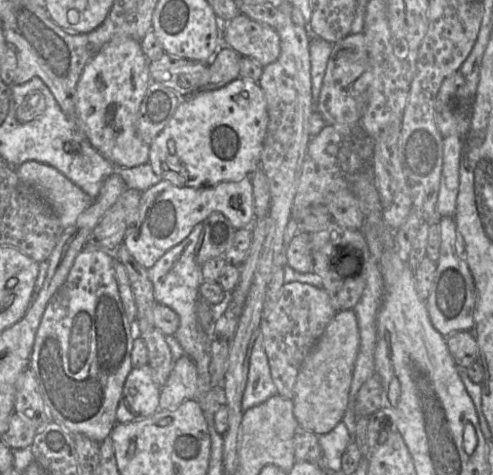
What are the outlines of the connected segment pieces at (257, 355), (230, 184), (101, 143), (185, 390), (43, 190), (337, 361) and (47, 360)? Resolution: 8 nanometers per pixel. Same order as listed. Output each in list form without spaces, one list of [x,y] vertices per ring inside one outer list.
[[[259,332],[250,356],[248,378],[242,398],[242,409],[246,411],[262,404],[276,394],[278,392],[264,350],[263,335]]]
[[[251,178],[223,181],[200,188],[177,187],[169,181],[161,180],[142,192],[137,221],[129,227],[122,243],[130,255],[148,270],[213,212],[221,212],[236,230],[250,227],[255,219]]]
[[[118,36],[85,66],[77,85],[75,121],[91,145],[117,168],[149,162],[150,145],[136,131],[140,105],[151,82],[149,63],[140,41]]]
[[[183,355],[174,363],[174,367],[161,388],[159,410],[175,410],[183,402],[197,397],[198,372],[194,361]]]
[[[26,161],[15,169],[19,178],[51,206],[63,229],[74,225],[95,199],[48,164]]]
[[[337,311],[299,369],[292,401],[294,416],[302,428],[318,436],[329,433],[342,420],[359,346],[360,334],[354,311]]]
[[[82,249],[60,289],[48,303],[35,335],[29,367],[40,386],[52,421],[71,434],[83,434],[99,444],[117,423],[116,411],[126,378],[132,370],[134,339],[120,298],[113,252]]]

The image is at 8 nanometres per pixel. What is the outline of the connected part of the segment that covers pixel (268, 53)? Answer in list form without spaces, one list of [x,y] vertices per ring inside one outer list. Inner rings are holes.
[[[243,14],[220,23],[222,43],[242,57],[249,57],[262,67],[278,59],[280,38],[274,28],[253,21]]]

